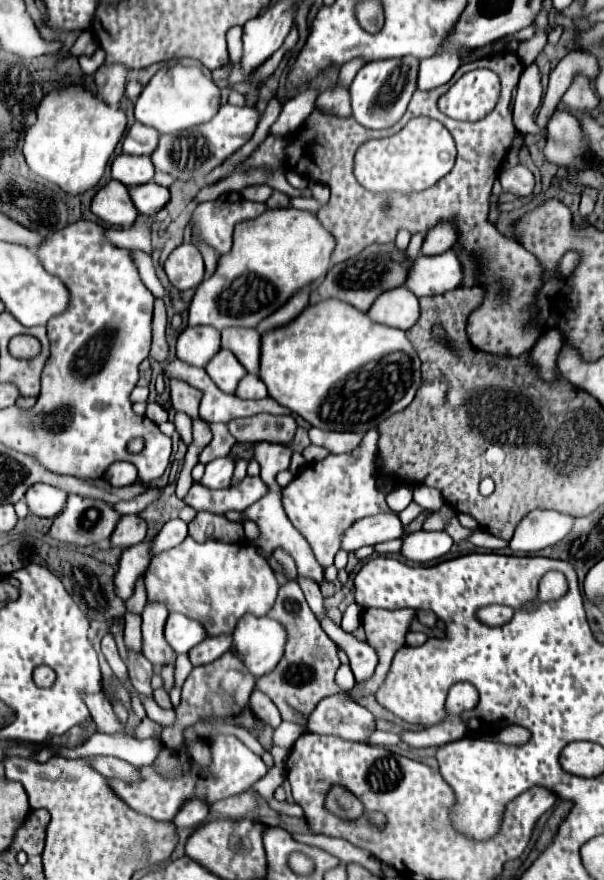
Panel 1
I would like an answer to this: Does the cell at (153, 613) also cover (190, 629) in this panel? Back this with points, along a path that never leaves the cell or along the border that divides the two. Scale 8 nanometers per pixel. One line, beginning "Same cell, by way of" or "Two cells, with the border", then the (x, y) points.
Two cells, with the border (169, 613), (166, 625), (164, 626), (164, 638), (166, 642), (169, 642), (171, 649), (177, 655)

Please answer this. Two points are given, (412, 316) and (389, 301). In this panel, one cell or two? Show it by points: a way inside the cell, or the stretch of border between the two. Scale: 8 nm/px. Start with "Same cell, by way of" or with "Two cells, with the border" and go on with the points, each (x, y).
Same cell, by way of (399, 314)

